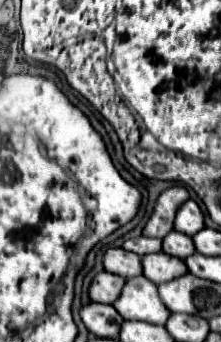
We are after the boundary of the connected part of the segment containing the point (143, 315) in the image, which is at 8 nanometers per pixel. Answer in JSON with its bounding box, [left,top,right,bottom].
[114,275,172,325]

